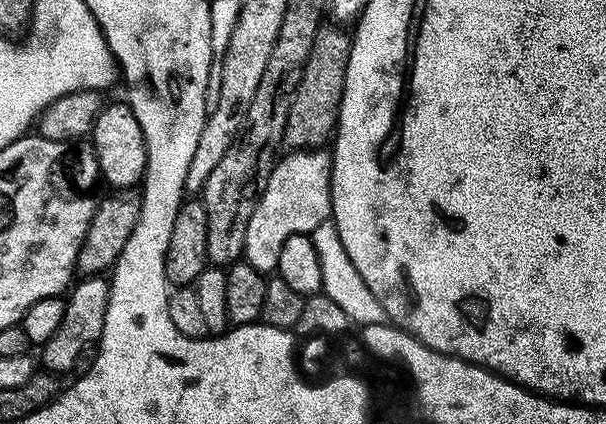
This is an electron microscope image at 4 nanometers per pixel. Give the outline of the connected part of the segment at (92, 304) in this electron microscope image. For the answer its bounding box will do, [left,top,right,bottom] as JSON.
[39,275,109,377]

